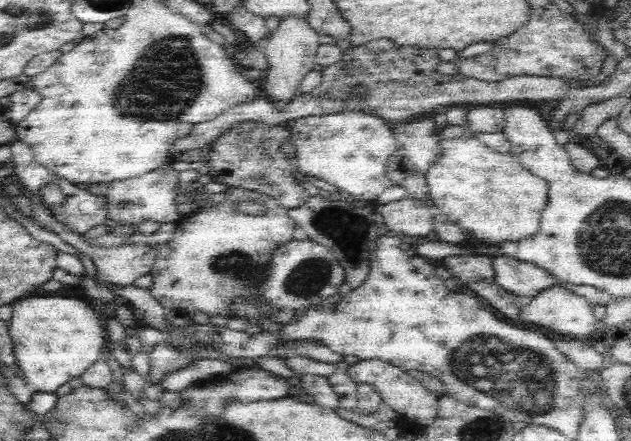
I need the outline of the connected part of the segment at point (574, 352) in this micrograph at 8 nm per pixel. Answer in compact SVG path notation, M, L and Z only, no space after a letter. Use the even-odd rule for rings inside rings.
M558 340L552 341L561 354L564 354L577 368L594 369L599 371L609 358L606 354L600 354L592 348L590 342L582 340Z

